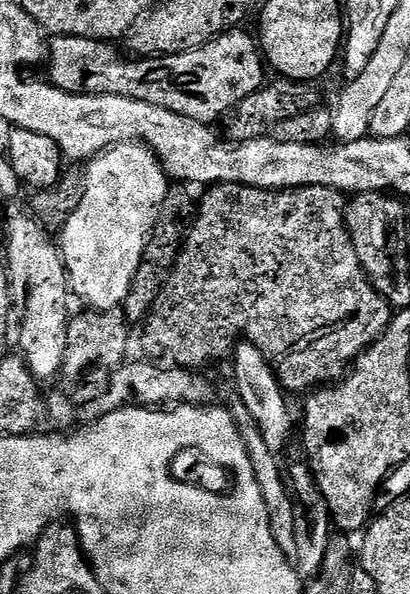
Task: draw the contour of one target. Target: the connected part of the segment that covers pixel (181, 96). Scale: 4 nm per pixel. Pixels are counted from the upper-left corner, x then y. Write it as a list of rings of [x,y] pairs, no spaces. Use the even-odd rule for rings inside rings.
[[[229,31],[208,41],[202,47],[191,49],[185,53],[176,53],[173,57],[142,57],[127,61],[116,50],[115,44],[106,41],[95,41],[85,37],[51,38],[47,46],[46,66],[47,80],[56,88],[67,93],[78,93],[86,97],[129,97],[142,103],[150,103],[154,107],[162,107],[166,111],[174,111],[186,119],[194,119],[205,123],[216,123],[216,120],[231,113],[237,103],[254,95],[265,84],[264,69],[266,61],[262,56],[261,46],[257,38],[248,33]]]

